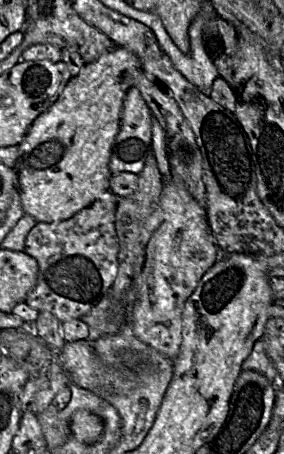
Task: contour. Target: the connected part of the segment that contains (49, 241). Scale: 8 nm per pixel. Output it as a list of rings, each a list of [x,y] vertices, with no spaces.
[[[107,191],[70,219],[53,223],[36,223],[25,239],[23,252],[37,260],[38,278],[24,303],[38,312],[52,313],[60,322],[80,319],[99,303],[109,292],[118,270],[119,241],[115,225],[118,201],[116,195]]]

